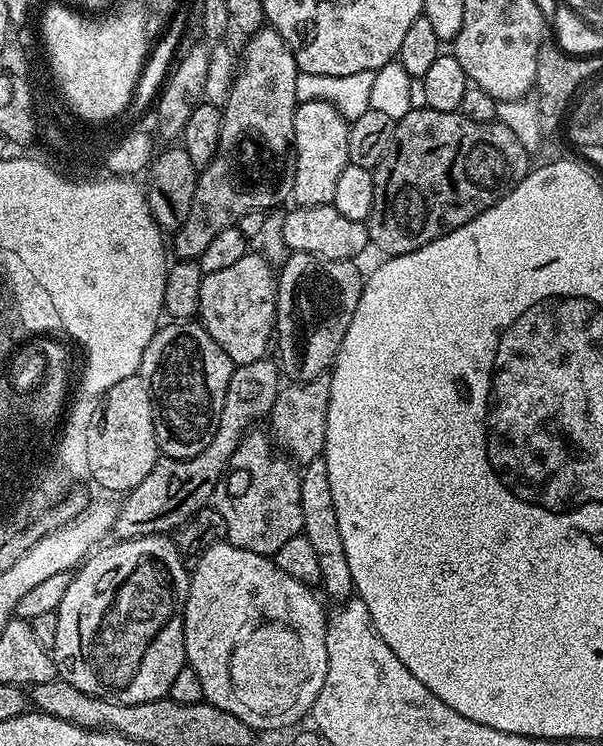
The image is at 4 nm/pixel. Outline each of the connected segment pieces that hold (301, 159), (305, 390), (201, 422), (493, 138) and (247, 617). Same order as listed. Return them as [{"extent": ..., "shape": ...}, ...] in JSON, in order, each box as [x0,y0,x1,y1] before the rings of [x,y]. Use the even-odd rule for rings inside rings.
[{"extent":[291,100,348,208],"shape":[[[312,100],[297,103],[294,114],[294,142],[296,169],[291,199],[301,208],[331,204],[338,177],[348,165],[348,125],[329,101]]]},{"extent":[270,375,330,466],"shape":[[[327,375],[319,376],[317,380],[311,380],[305,384],[285,383],[281,387],[278,398],[274,398],[274,406],[270,413],[270,421],[272,420],[271,439],[297,465],[303,466],[323,457],[324,443],[326,442],[326,414],[329,406],[330,379]]]},{"extent":[139,322,232,460],"shape":[[[168,322],[157,328],[150,346],[142,354],[139,375],[144,377],[152,397],[154,434],[157,446],[165,457],[174,460],[188,460],[202,454],[210,446],[210,438],[220,425],[220,415],[224,409],[226,386],[230,386],[232,359],[210,338],[210,334],[199,322]]]},{"extent":[366,106,530,257],"shape":[[[416,106],[406,113],[401,120],[395,121],[395,126],[396,129],[392,135],[392,145],[389,146],[387,154],[384,155],[382,162],[372,174],[374,178],[374,206],[370,210],[366,221],[371,247],[384,252],[383,255],[385,257],[410,254],[414,250],[418,250],[422,246],[426,246],[454,230],[466,226],[466,222],[478,218],[478,214],[490,210],[490,206],[494,206],[503,196],[510,194],[510,190],[514,190],[514,186],[518,186],[518,182],[522,182],[522,178],[527,176],[530,171],[530,163],[528,164],[530,153],[522,146],[522,142],[518,142],[518,134],[514,134],[514,130],[510,130],[499,122],[479,124],[478,122],[470,122],[470,118],[466,118],[459,110],[443,112],[427,106]]]},{"extent":[184,542,326,730],"shape":[[[221,542],[210,546],[207,550],[200,553],[195,561],[196,569],[193,567],[190,572],[188,582],[188,601],[184,607],[184,655],[187,667],[198,674],[198,679],[202,682],[204,700],[213,704],[218,710],[226,710],[234,714],[234,718],[242,718],[254,730],[273,729],[273,728],[292,728],[299,725],[299,720],[309,715],[312,711],[312,700],[292,700],[292,680],[300,684],[303,680],[313,680],[319,682],[324,678],[324,665],[326,657],[324,654],[324,629],[326,627],[326,611],[320,605],[321,597],[315,596],[313,589],[307,584],[299,584],[286,570],[282,570],[276,565],[275,559],[259,556],[250,550],[242,550],[238,546]]]}]

